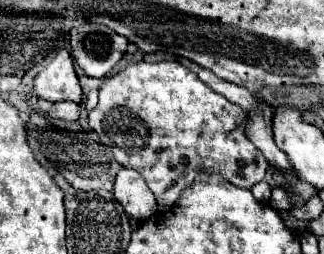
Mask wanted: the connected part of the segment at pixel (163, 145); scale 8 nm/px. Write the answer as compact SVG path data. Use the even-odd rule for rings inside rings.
M170 60L154 64L138 62L106 78L104 86L100 86L98 106L88 114L90 128L100 136L102 144L112 148L114 158L122 166L136 168L144 176L144 180L148 182L150 190L158 200L160 212L170 208L176 196L182 192L182 188L194 182L198 170L222 172L226 180L242 188L252 188L256 182L264 180L268 160L246 136L244 122L248 122L244 110L240 110L236 104L228 102L224 96L214 92L194 72Z

